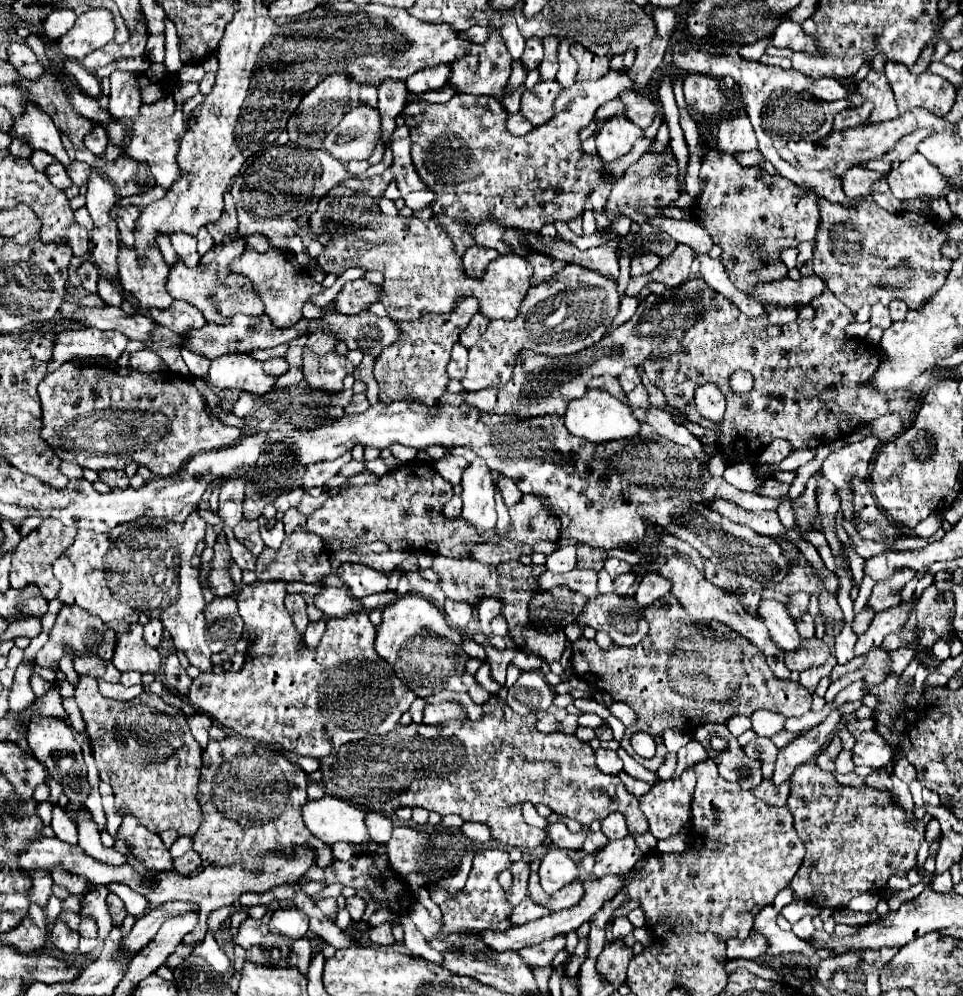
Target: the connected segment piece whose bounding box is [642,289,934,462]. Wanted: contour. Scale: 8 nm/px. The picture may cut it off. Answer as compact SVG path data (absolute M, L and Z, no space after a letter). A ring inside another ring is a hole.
M828 289L812 301L812 307L816 309L812 321L796 319L786 325L770 325L766 313L762 317L746 317L732 301L716 293L698 315L698 321L686 329L678 353L646 359L642 369L650 383L666 395L672 407L680 409L692 423L718 431L716 443L727 462L736 459L736 449L740 447L758 453L774 439L790 441L794 451L800 447L818 449L832 445L832 441L844 439L860 423L888 413L898 413L902 421L908 423L934 369L916 377L906 389L894 393L874 389L870 377L878 369L882 357L878 357L878 347L874 349L870 343L858 343L860 339L848 339L844 335L844 327L854 321L850 309ZM736 369L752 373L754 387L748 393L738 395L730 389L728 381ZM710 381L726 397L722 421L702 417L694 405L694 391ZM830 387L839 389L838 395L824 401L822 393Z

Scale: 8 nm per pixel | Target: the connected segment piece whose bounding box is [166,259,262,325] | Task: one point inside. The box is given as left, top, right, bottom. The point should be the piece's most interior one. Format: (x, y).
(217, 300)

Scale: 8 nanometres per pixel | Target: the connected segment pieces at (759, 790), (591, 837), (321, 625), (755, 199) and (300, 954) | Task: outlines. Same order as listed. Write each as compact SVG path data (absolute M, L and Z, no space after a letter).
M762 781L758 787L752 789L752 793L754 793L754 797L766 801L766 805L774 805L774 807L784 805L784 801L778 795L778 787L772 781Z
M588 831L586 841L584 841L584 845L582 845L582 851L596 855L596 853L598 853L598 849L600 849L602 845L606 845L606 843L608 843L608 839L606 839L606 837L604 837L600 831L598 831L598 833Z
M320 619L320 621L310 621L310 625L308 625L306 633L304 633L306 643L308 643L310 647L316 647L318 641L320 641L320 637L322 637L322 633L324 633L324 629L326 629L326 621L324 621L324 619Z
M710 149L702 161L700 185L702 195L696 201L696 217L712 241L722 247L720 259L730 281L740 291L756 295L754 287L758 283L786 279L780 251L816 237L820 197L812 189L802 189L784 177L760 171L758 165L742 167L734 157L718 155L716 149Z
M301 938L292 942L288 940L288 961L287 966L296 967L301 973L306 973L306 969L310 966L312 948L309 941L305 938Z

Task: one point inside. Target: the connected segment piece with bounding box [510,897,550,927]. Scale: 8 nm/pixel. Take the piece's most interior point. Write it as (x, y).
(527, 911)

